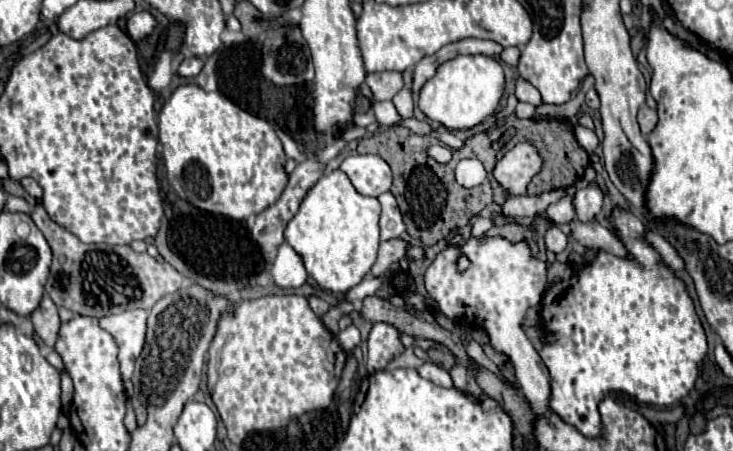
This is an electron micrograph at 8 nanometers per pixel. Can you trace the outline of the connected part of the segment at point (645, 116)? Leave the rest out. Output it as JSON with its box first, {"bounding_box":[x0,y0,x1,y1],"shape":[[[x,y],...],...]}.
{"bounding_box":[638,104,658,136],"shape":[[[646,104],[640,106],[640,112],[638,112],[638,124],[640,124],[640,130],[644,136],[648,136],[654,128],[656,128],[656,122],[658,122],[658,114],[656,110],[648,108]]]}

